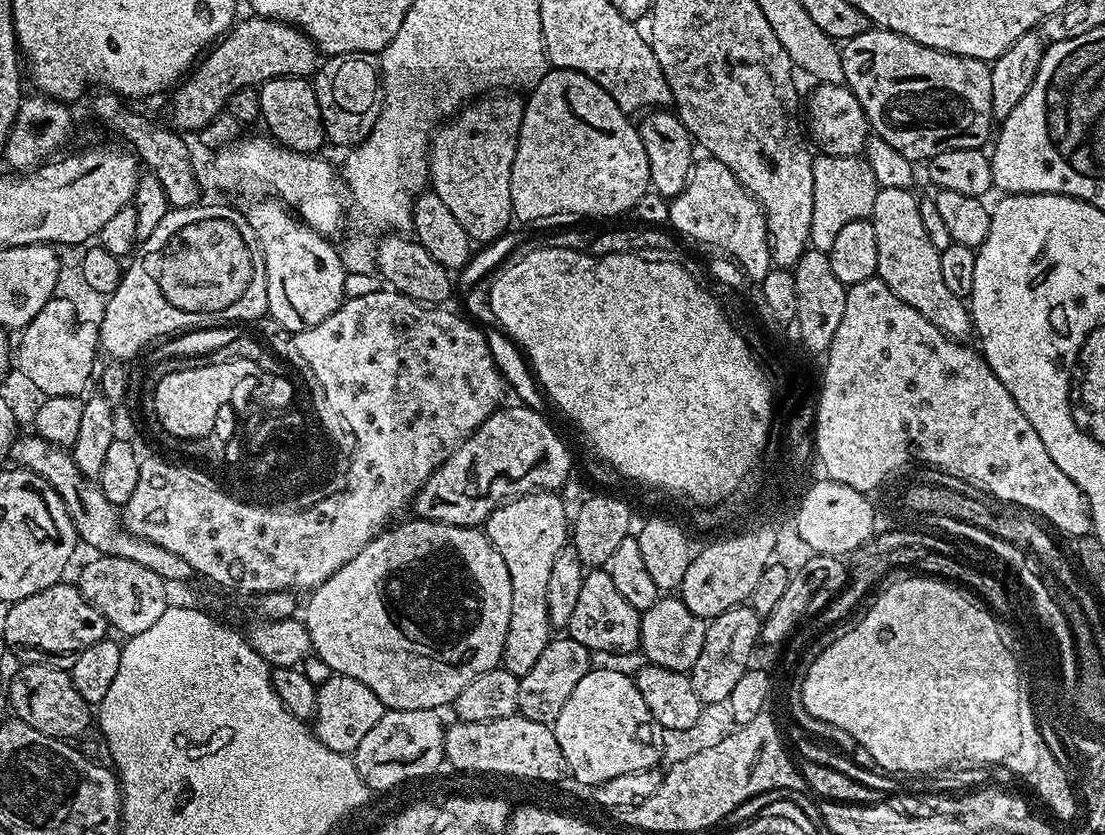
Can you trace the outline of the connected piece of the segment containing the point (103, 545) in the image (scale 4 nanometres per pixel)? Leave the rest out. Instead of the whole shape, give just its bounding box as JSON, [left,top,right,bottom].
[10,434,194,585]

